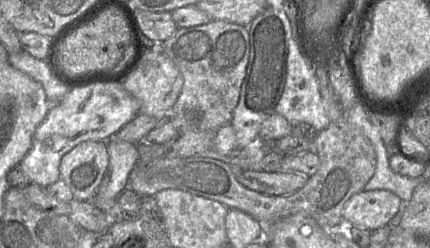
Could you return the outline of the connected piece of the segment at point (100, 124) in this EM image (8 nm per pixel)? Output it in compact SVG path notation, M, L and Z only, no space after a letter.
M93 83L68 90L59 103L52 103L45 119L35 130L32 146L19 166L31 183L48 187L60 178L60 161L64 154L84 141L107 141L139 114L139 103L123 86L123 83Z

